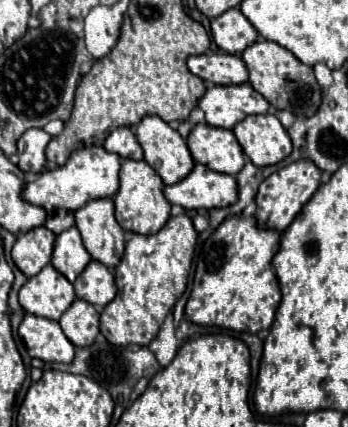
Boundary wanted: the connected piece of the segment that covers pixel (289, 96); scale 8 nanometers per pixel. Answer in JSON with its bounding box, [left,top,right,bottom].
[243,41,323,117]

